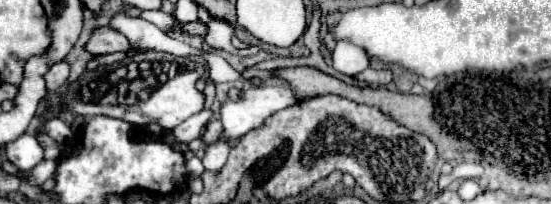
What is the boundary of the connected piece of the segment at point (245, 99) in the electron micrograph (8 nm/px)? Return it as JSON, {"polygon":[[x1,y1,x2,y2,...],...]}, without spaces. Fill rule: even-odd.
{"polygon":[[285,84,255,86,255,88,243,90,241,96,239,96,239,100,229,100,229,98,227,98,225,104,223,104,221,110,219,110,219,120,221,120,221,124,223,124,223,132,221,132,219,140,225,142,229,148,233,148,245,134,249,134,251,130,263,126,265,120,267,120,271,114,275,114,275,112,279,112,279,110,283,110,283,108,295,104,295,102,297,102,297,98,293,96,291,88,285,86]]}

